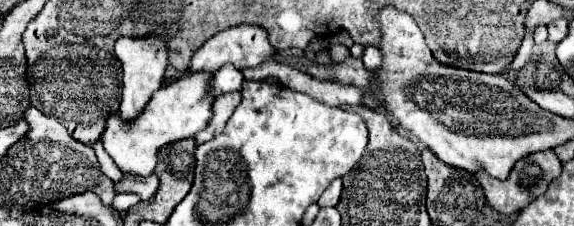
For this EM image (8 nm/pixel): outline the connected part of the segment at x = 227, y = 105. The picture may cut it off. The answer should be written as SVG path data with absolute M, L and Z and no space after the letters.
M230 92L230 94L224 94L222 98L216 98L212 102L212 118L208 122L208 126L204 130L200 130L200 134L194 136L196 144L202 144L202 142L208 142L212 140L216 134L220 134L228 122L228 118L232 116L232 112L236 110L236 106L240 104L242 96L240 92Z

